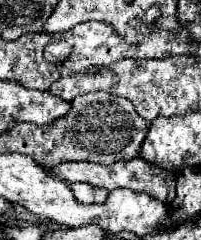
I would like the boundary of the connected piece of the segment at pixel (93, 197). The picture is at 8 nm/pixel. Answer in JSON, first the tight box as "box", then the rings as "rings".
{"box":[72,183,108,205],"rings":[[[74,183],[72,185],[72,193],[74,193],[74,199],[84,203],[84,205],[90,205],[90,203],[104,203],[106,197],[108,197],[108,189],[100,189],[100,187],[94,187],[90,183]]]}

